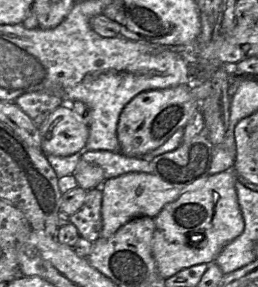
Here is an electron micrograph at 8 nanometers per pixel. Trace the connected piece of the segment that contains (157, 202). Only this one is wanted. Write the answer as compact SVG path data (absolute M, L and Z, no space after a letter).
M133 172L106 179L101 186L102 205L101 238L111 237L121 226L133 218L156 217L162 208L175 201L182 191L169 186L153 173Z

